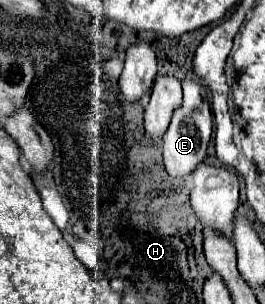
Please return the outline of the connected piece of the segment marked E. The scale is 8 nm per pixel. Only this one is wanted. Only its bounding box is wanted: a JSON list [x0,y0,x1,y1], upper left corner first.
[162,80,212,178]

